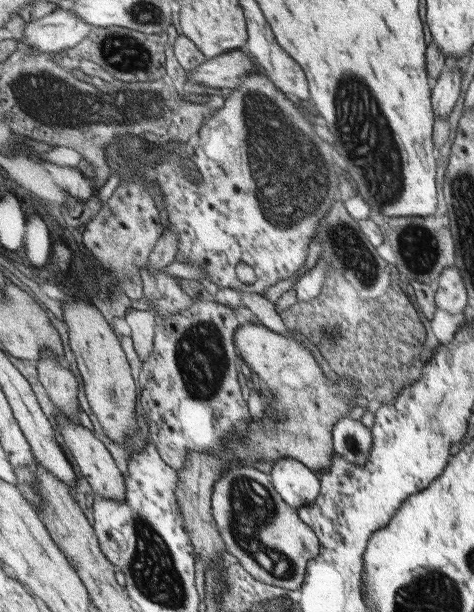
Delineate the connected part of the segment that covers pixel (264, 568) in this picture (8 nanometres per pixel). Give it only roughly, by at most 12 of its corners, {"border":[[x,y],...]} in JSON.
{"border":[[258,468],[223,471],[212,515],[250,576],[294,592],[314,531]]}

